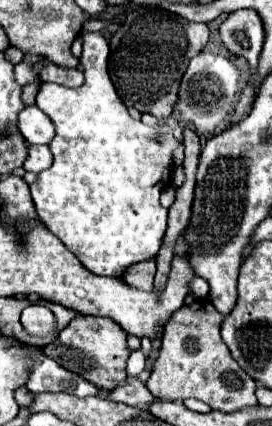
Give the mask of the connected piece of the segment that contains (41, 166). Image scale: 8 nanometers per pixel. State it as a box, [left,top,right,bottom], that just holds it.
[24,146,52,172]

